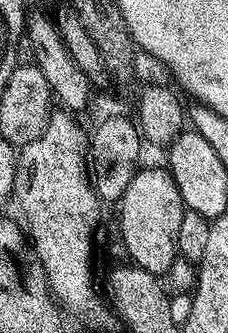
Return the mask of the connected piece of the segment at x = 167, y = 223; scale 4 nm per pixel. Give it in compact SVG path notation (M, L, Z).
M141 167L134 174L130 186L126 186L126 194L118 202L120 208L119 239L124 240L129 250L128 260L135 267L163 277L178 259L176 243L178 242L178 225L182 222L182 214L186 211L182 194L178 194L178 186L167 167Z

